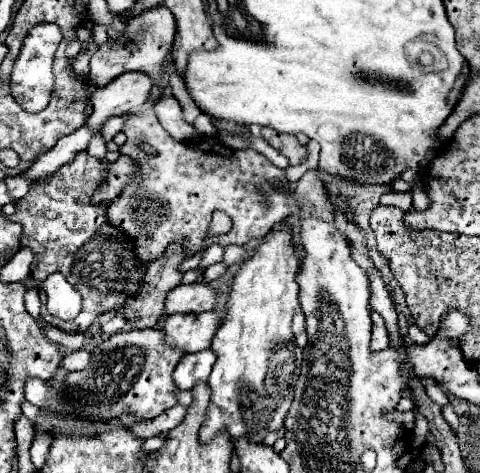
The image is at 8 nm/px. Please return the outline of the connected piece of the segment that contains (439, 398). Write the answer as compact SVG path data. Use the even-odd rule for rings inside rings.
M428 384L426 386L426 394L438 404L438 406L444 406L444 404L448 404L448 398L446 398L446 394L442 392L442 388L440 386L436 386L436 384Z

